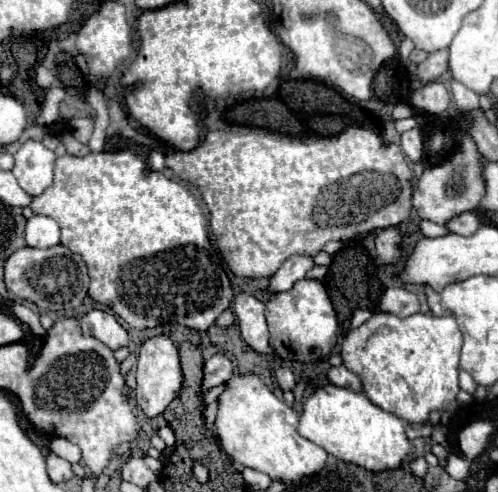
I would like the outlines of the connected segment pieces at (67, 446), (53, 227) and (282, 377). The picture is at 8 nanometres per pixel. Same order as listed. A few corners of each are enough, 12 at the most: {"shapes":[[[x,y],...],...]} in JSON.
{"shapes":[[[64,438],[50,440],[50,452],[80,462],[80,448]],[[48,216],[26,222],[26,244],[50,248],[60,242],[60,228]],[[278,368],[276,380],[280,388],[294,390],[296,376],[290,368]]]}

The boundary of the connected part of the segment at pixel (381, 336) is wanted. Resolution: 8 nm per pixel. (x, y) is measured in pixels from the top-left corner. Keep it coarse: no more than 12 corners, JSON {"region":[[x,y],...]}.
{"region":[[378,312],[342,362],[410,424],[452,412],[456,318]]}

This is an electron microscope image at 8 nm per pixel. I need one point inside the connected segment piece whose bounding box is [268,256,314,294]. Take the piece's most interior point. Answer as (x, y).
(294, 268)

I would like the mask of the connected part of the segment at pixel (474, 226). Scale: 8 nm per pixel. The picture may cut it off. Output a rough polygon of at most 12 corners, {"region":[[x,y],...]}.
{"region":[[476,212],[452,218],[446,226],[454,234],[470,236],[482,226]]}

